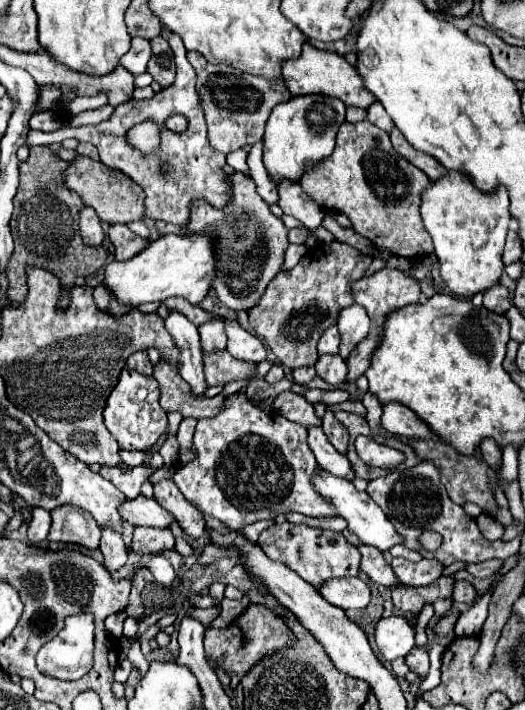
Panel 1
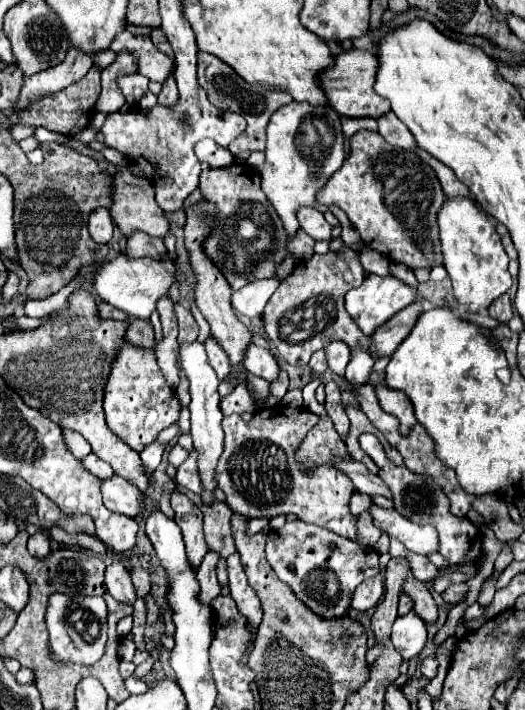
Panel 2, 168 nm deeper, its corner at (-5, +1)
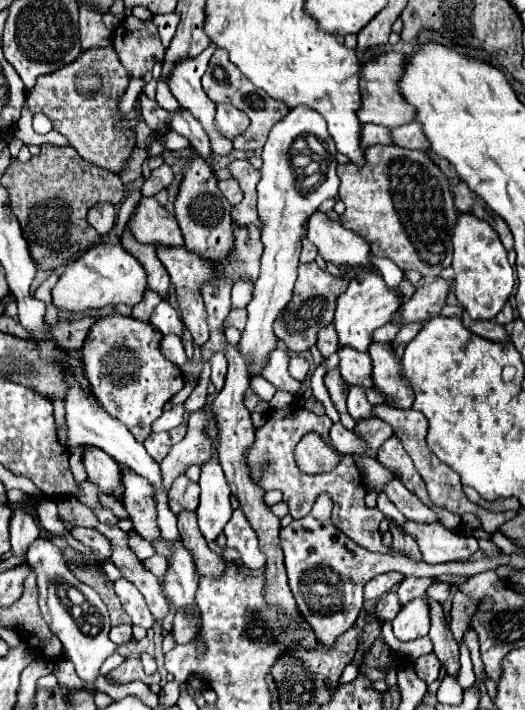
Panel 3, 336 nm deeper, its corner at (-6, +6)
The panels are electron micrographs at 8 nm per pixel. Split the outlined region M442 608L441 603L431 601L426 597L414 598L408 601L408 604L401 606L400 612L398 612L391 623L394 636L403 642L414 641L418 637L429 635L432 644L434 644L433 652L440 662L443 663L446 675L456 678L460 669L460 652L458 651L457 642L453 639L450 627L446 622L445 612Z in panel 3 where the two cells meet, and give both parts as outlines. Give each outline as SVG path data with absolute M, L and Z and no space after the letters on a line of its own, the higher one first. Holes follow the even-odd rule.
M418 597L401 606L392 620L393 633L403 642L414 641L428 635L431 626L429 599Z
M429 600L431 626L429 638L434 644L433 652L443 663L446 675L457 677L460 669L460 652L456 640L453 639L452 632L446 622L441 603Z

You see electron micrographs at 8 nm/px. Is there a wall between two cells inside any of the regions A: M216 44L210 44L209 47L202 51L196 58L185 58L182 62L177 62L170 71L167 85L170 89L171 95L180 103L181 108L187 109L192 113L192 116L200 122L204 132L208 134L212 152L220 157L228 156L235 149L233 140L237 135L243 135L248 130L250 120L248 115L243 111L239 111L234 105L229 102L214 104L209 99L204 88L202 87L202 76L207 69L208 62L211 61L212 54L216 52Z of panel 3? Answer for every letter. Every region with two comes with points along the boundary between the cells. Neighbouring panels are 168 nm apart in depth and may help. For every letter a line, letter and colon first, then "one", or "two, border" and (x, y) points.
A: two, border (217, 104), (214, 116), (216, 128), (221, 134), (232, 140)

